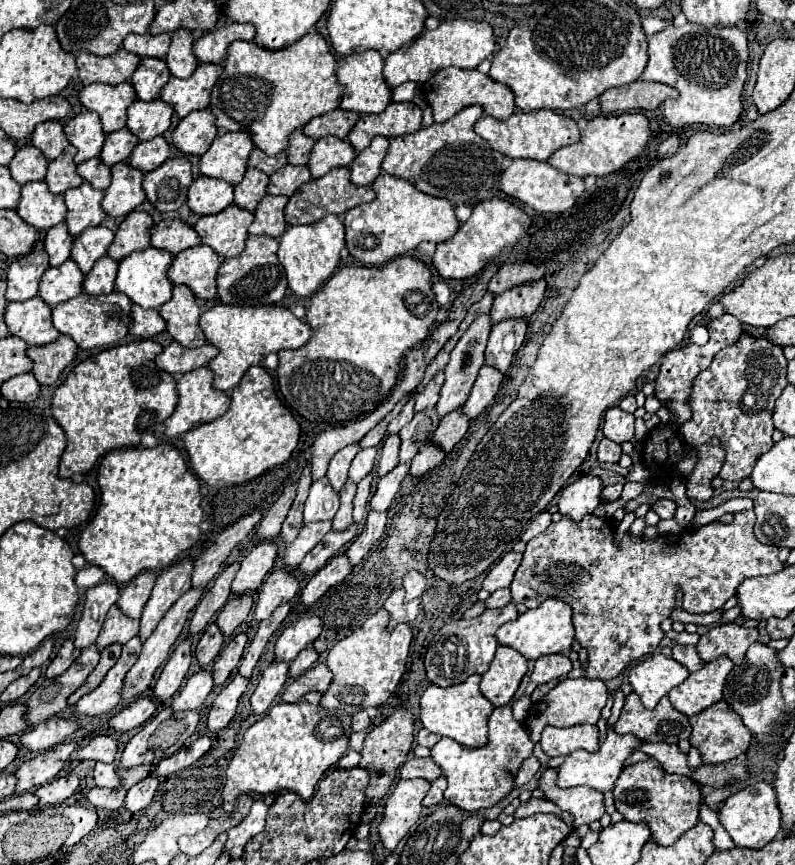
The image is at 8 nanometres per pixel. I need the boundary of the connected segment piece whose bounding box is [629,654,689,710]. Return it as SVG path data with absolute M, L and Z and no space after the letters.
M663 654L647 656L629 672L629 682L633 692L639 694L641 702L653 710L659 700L669 694L671 688L679 686L689 676L689 670L683 668L677 660Z

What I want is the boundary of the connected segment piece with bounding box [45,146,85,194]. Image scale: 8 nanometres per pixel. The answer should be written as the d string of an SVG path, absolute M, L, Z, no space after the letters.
M69 146L59 158L55 158L53 162L49 162L49 172L45 176L45 182L49 184L49 190L53 194L63 194L69 188L81 186L85 180L77 174L77 164L73 162L77 150L73 150L73 146Z

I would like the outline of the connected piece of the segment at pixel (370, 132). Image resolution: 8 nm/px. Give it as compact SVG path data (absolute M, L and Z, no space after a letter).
M391 102L381 114L365 114L349 132L351 146L361 152L375 136L395 138L401 134L417 132L421 128L423 112L415 102Z

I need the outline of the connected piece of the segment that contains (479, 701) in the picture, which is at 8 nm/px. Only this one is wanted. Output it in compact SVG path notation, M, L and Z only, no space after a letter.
M473 674L465 682L455 684L455 686L447 686L447 688L429 684L429 688L421 694L421 722L423 722L423 726L429 732L449 736L449 738L457 740L459 744L465 744L471 748L485 746L487 720L493 712L493 704L481 694L479 682L481 682L481 676Z

